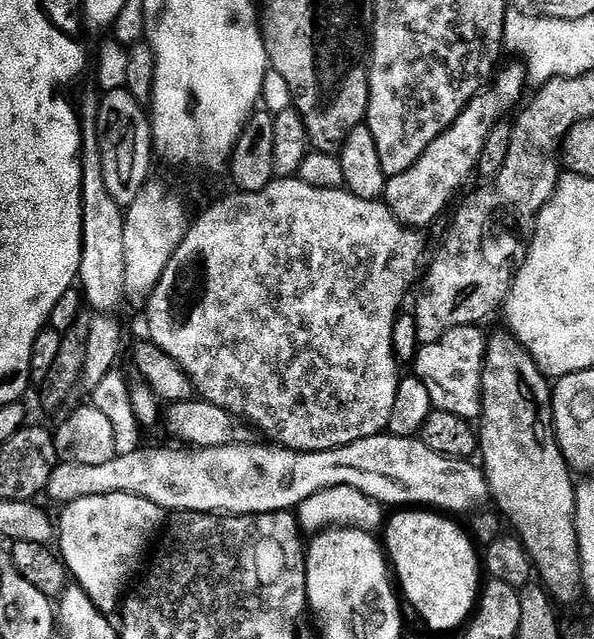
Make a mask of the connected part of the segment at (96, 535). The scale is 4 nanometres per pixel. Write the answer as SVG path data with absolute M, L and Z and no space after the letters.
M127 492L84 496L77 501L76 508L78 516L70 520L70 536L62 540L61 560L73 583L82 587L98 609L107 614L117 613L127 595L126 587L135 583L134 575L142 568L142 555L149 550L150 539L163 531L164 510Z

